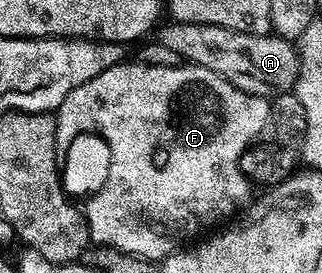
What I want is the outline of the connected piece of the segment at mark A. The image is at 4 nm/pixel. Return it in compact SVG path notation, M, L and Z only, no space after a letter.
M168 21L168 24L161 24L155 30L154 41L181 54L185 62L208 68L230 81L235 88L251 95L272 97L289 92L295 86L299 71L299 56L295 46L277 35L252 35L238 33L224 26Z

